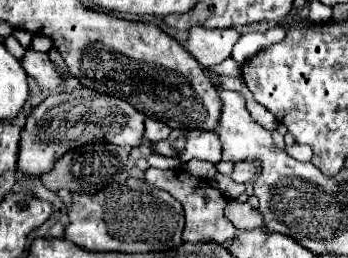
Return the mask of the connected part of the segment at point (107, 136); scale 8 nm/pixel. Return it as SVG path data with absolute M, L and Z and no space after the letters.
M89 89L75 91L77 97L71 99L65 93L49 95L37 109L27 117L25 129L21 131L19 147L19 169L25 175L41 175L53 167L53 163L67 153L67 149L79 147L83 143L111 143L119 147L139 147L145 131L145 115L131 107L127 101L101 95Z

